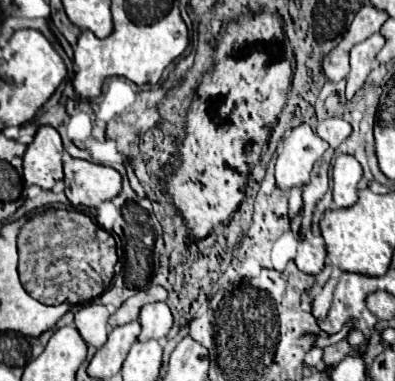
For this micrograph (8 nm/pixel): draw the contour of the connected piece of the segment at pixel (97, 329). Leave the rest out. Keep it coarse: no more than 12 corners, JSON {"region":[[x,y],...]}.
{"region":[[101,303],[75,311],[75,327],[87,345],[107,341],[109,311]]}

